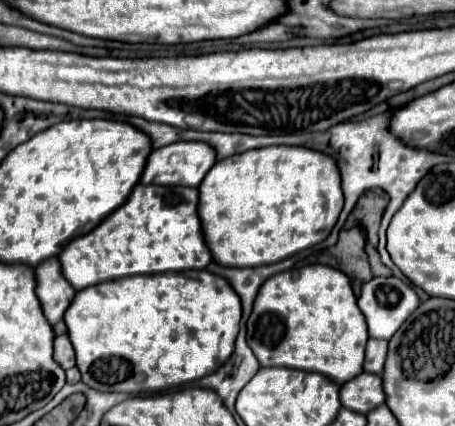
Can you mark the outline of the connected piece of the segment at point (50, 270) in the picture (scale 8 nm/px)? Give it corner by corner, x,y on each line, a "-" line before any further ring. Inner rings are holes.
59,258
41,262
35,268
35,274
37,274
37,296
41,300
43,312
51,324
57,324
63,318
65,310
69,308
75,290
63,276

